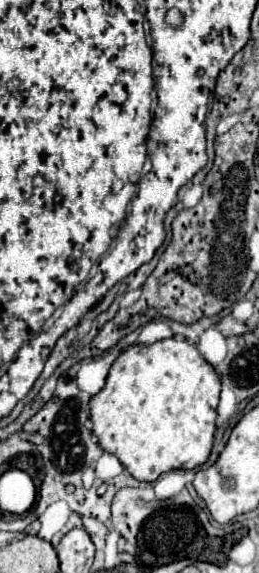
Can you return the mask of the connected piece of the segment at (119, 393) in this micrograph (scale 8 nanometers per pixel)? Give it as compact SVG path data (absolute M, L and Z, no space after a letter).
M173 336L151 346L133 344L117 356L111 364L107 384L89 402L93 434L99 438L99 446L115 454L133 478L151 484L165 472L191 470L207 462L213 446L219 390L219 374L185 338Z

